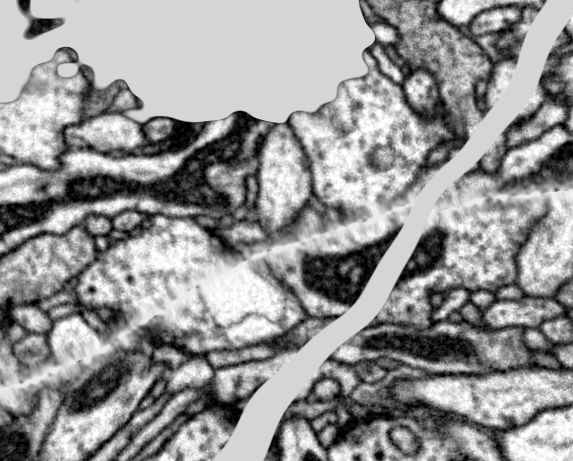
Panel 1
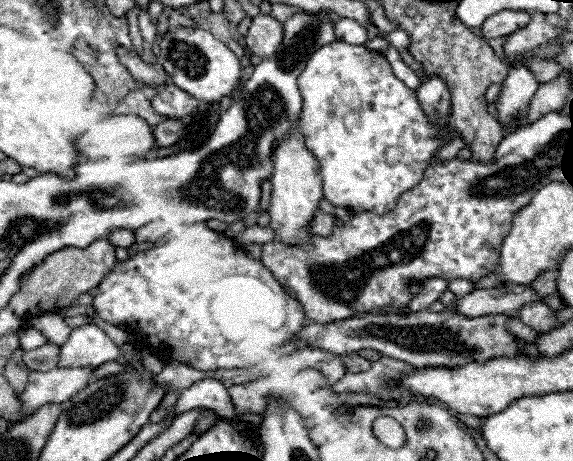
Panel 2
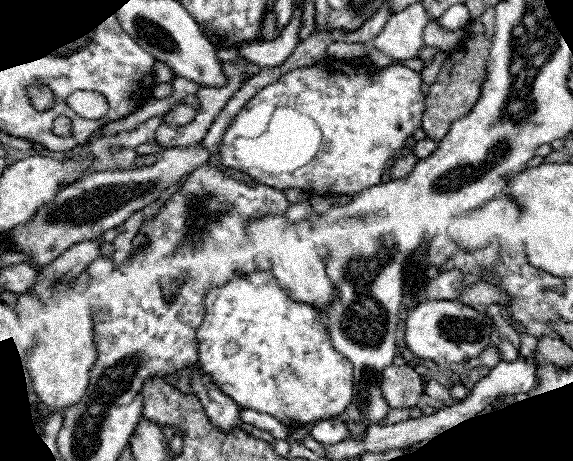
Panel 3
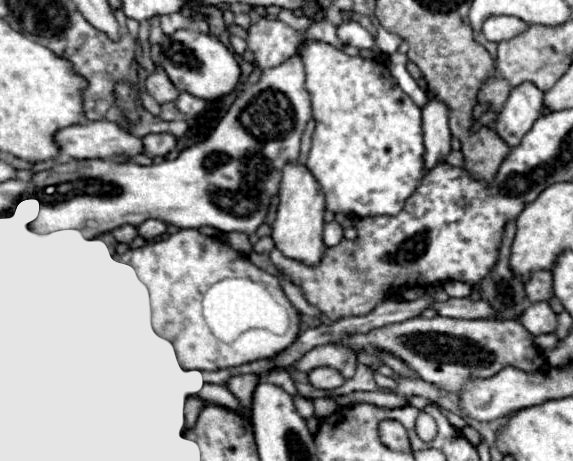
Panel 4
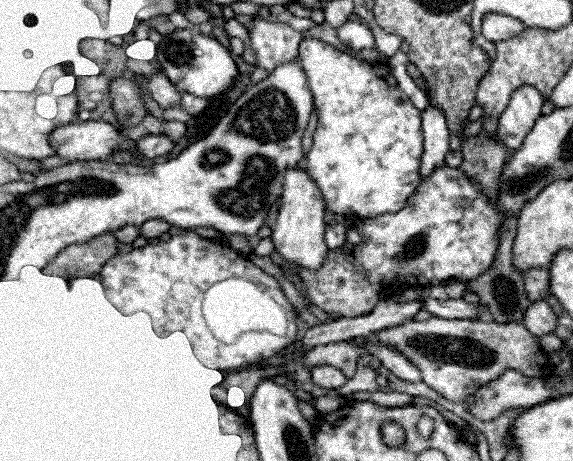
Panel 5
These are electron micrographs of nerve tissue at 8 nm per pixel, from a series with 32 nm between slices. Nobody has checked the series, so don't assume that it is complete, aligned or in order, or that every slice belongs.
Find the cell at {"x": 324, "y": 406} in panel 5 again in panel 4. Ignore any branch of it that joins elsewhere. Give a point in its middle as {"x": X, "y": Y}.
{"x": 323, "y": 407}

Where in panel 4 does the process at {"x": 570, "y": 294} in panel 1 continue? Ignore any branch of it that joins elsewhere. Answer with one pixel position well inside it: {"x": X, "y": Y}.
{"x": 539, "y": 288}

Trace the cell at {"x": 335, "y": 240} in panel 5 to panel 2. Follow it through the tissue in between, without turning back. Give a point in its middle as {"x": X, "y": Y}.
{"x": 323, "y": 223}

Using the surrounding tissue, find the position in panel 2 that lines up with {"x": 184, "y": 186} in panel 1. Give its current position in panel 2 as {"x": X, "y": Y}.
{"x": 199, "y": 190}

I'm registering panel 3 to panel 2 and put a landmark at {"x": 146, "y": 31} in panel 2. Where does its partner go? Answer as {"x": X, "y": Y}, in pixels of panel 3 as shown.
{"x": 507, "y": 332}

